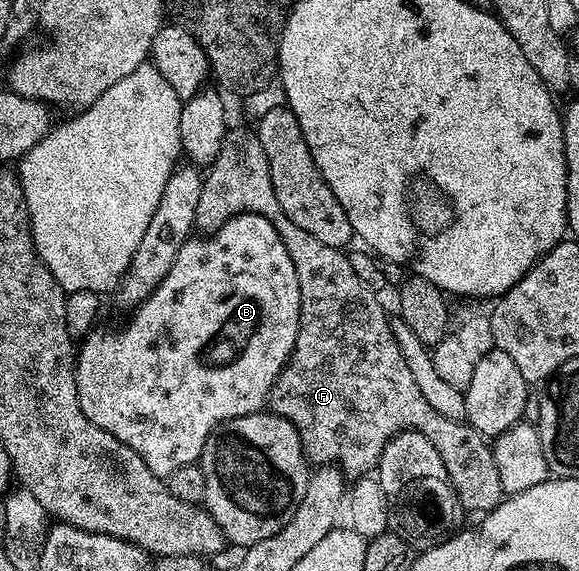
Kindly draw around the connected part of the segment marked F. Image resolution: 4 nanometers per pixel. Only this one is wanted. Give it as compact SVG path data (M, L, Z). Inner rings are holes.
M228 129L217 160L211 163L203 178L201 200L197 200L195 230L220 230L234 214L260 214L274 222L279 227L280 234L288 239L295 238L293 257L301 292L299 339L295 341L297 353L288 360L287 368L277 376L271 389L269 406L274 413L280 414L299 429L303 455L308 463L334 464L347 476L370 475L379 465L383 445L393 435L410 428L421 432L421 436L425 436L429 444L437 448L437 456L441 456L441 464L445 464L445 472L464 511L486 512L498 506L505 495L500 477L497 476L491 446L472 426L462 421L446 419L429 406L421 394L421 389L417 388L404 357L401 356L398 340L390 328L388 312L383 311L382 304L375 299L378 298L376 291L370 290L364 282L357 280L357 272L353 272L350 257L343 250L321 244L321 240L309 236L309 232L304 232L302 228L296 228L285 216L273 192L273 180L265 148L261 148L261 140L254 129Z

